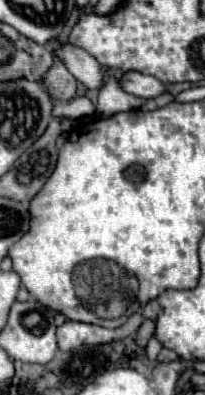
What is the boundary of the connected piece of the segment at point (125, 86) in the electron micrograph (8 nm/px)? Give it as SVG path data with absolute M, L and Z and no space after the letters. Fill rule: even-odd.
M124 72L118 84L124 92L138 96L138 98L146 98L146 100L156 98L162 92L166 92L166 86L160 80L156 80L154 76L140 74L140 72Z

